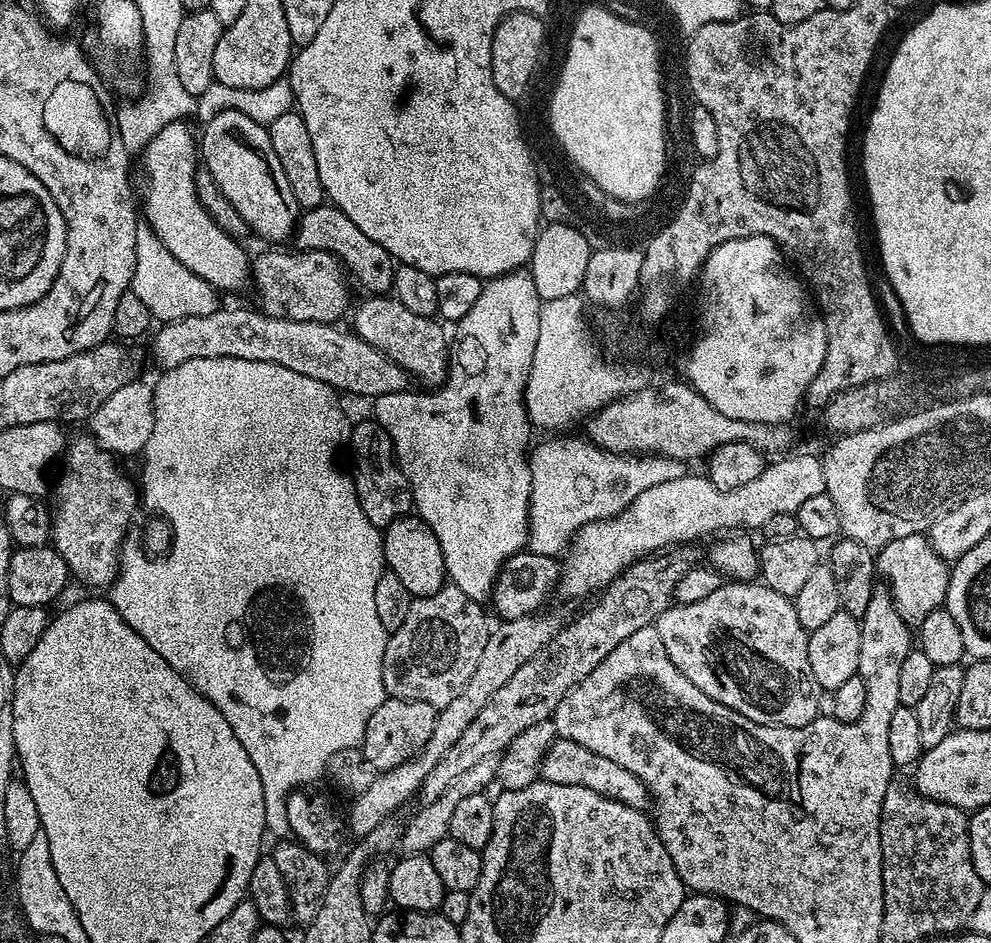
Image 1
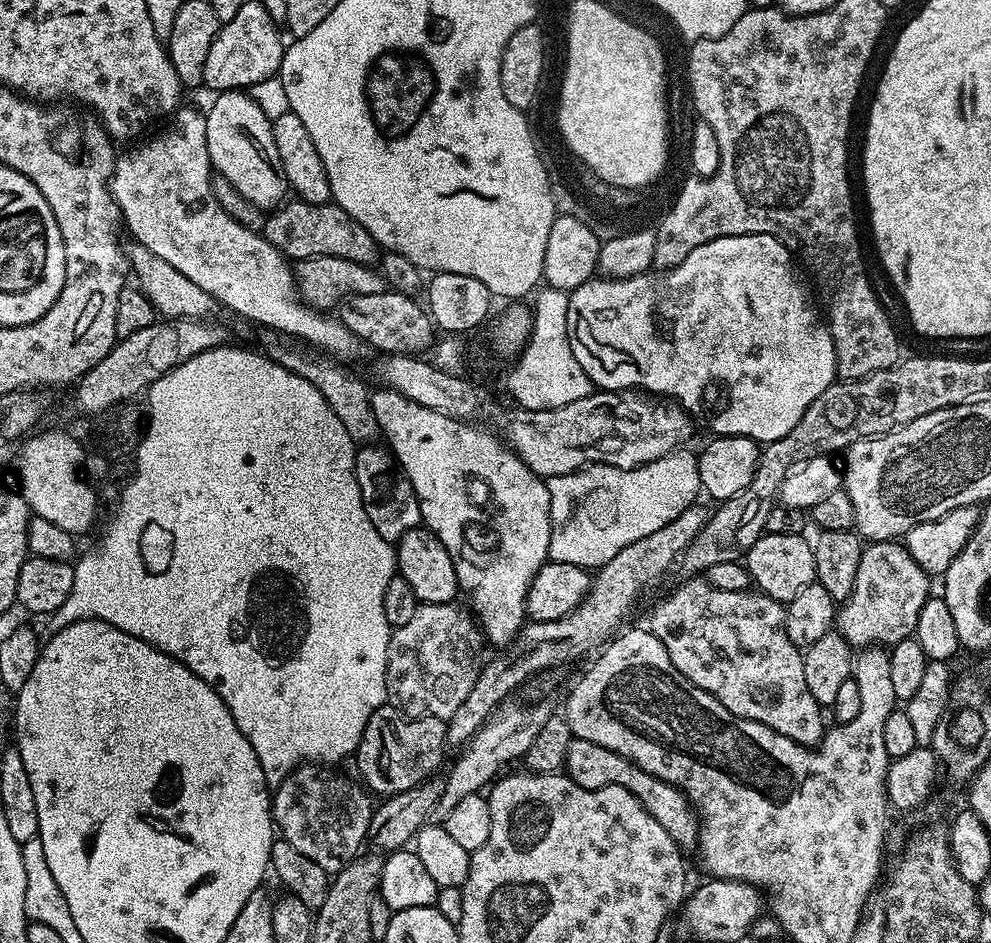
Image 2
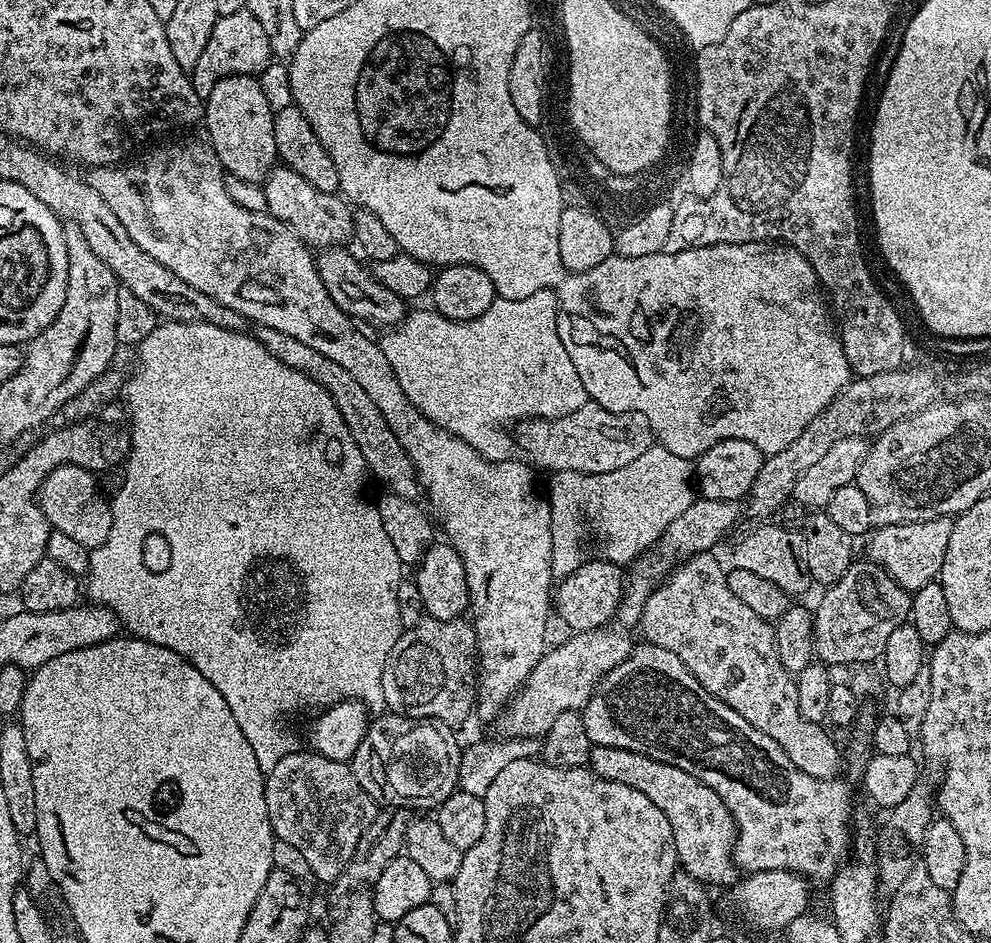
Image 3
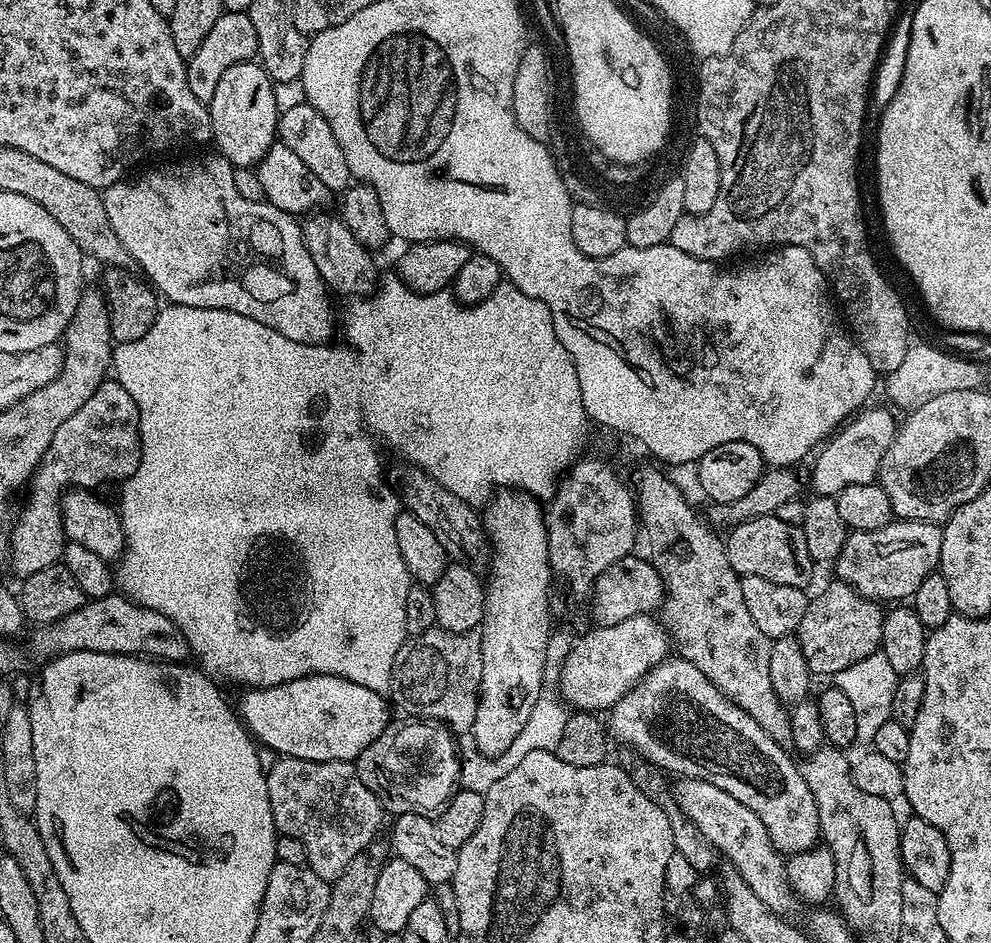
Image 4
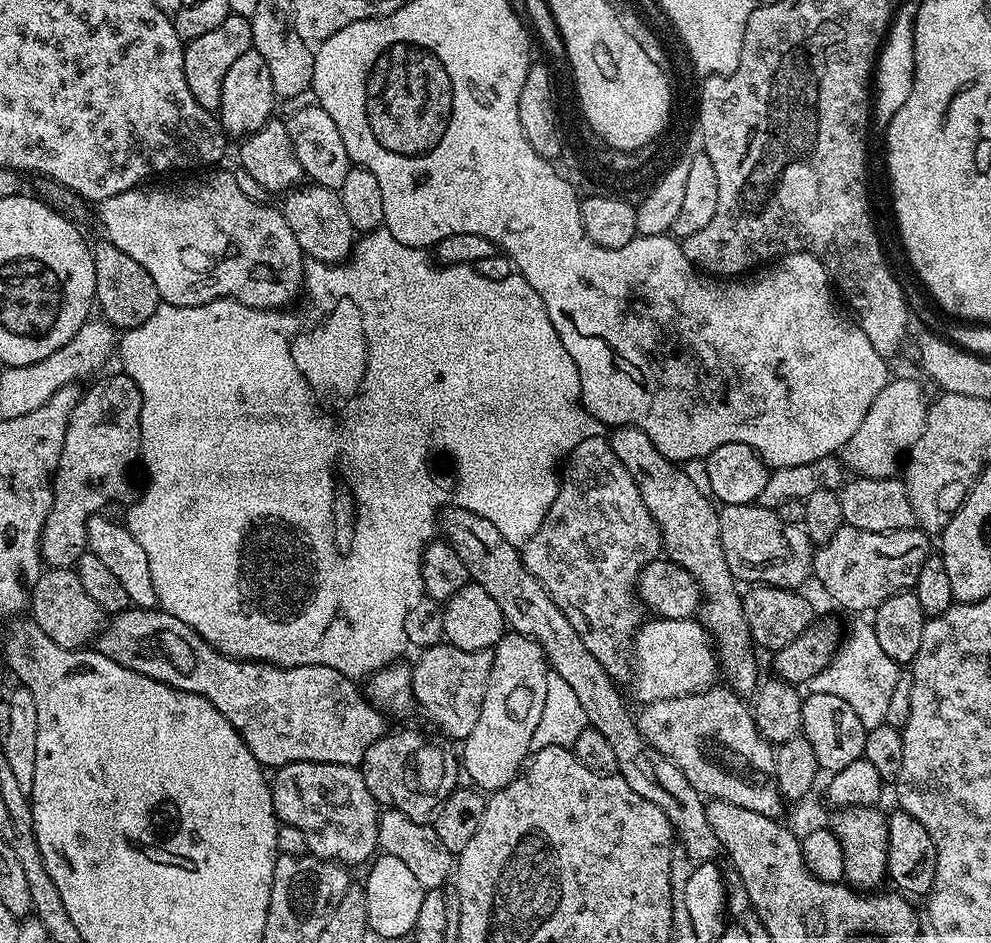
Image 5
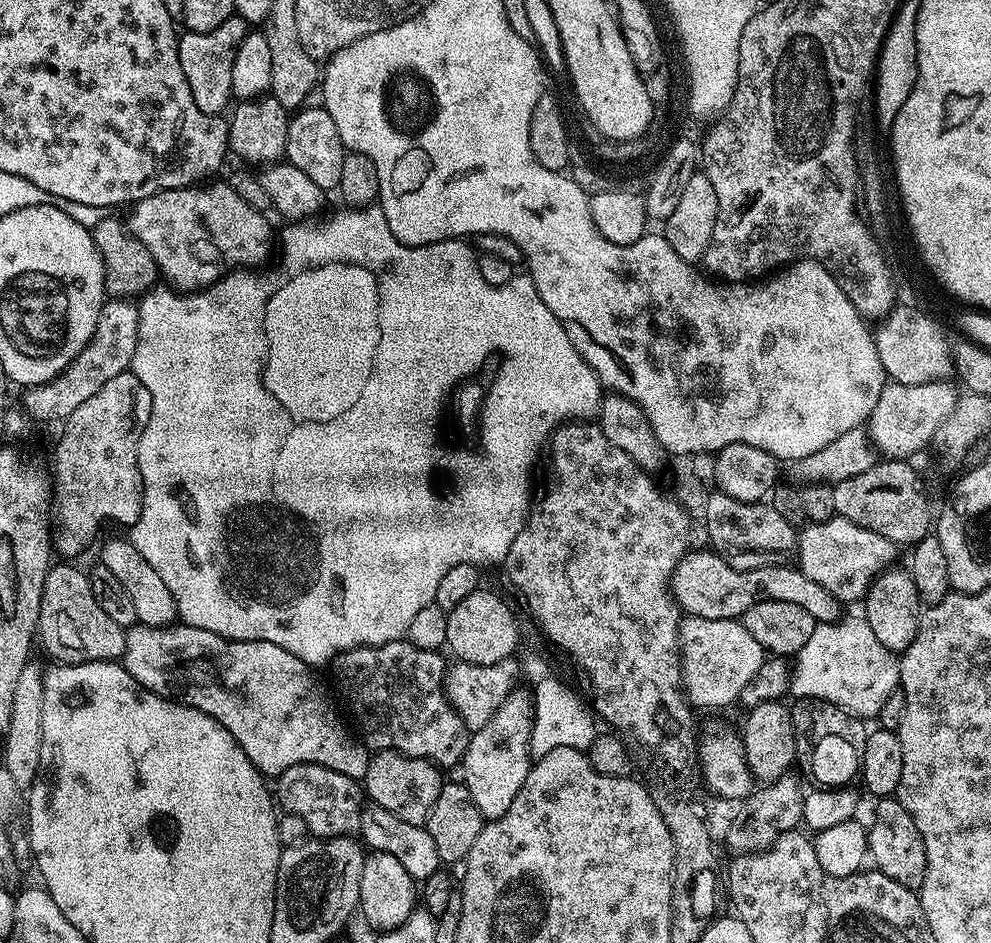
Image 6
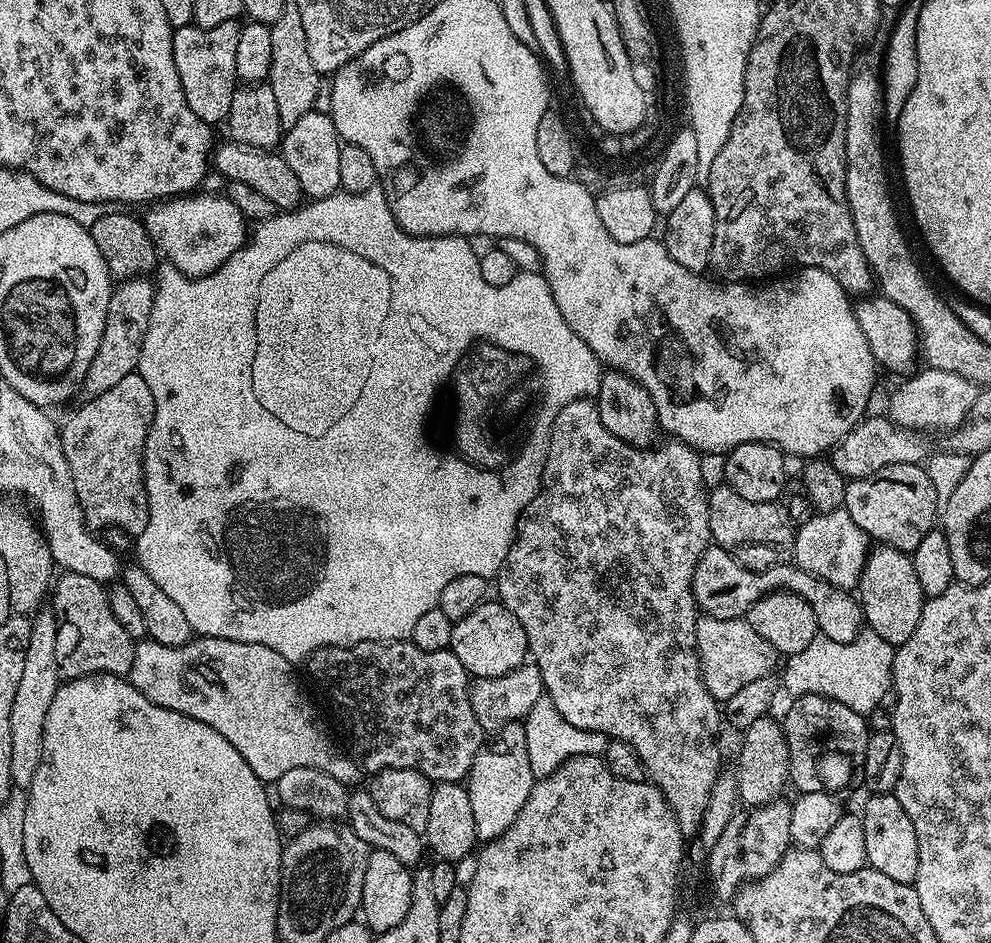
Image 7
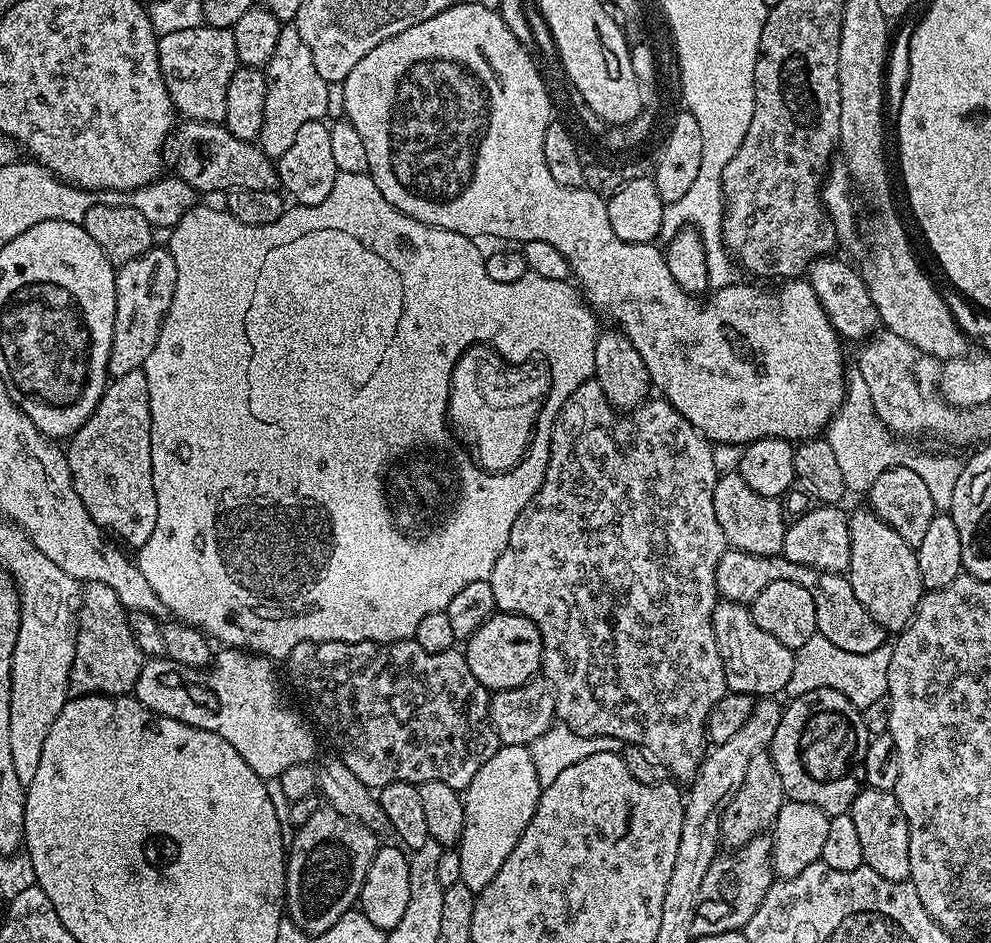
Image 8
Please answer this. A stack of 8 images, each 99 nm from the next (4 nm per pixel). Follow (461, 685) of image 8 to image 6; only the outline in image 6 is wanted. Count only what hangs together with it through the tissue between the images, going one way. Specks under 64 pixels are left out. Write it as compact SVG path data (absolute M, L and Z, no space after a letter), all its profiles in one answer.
M405 638L380 644L376 648L352 648L336 657L331 665L332 672L336 675L336 684L340 687L341 694L348 699L348 704L364 731L363 743L369 749L391 750L431 760L444 770L451 764L459 765L463 761L470 733L444 695L446 663L440 655L439 651L422 650Z

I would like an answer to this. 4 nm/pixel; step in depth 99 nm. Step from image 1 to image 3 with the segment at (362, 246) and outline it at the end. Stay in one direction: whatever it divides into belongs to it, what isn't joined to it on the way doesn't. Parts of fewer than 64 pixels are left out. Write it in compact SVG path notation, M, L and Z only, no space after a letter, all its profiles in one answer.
M283 166L273 167L263 185L269 214L278 218L278 222L286 225L309 248L338 248L351 241L353 209L343 195L318 190L306 182L302 174Z

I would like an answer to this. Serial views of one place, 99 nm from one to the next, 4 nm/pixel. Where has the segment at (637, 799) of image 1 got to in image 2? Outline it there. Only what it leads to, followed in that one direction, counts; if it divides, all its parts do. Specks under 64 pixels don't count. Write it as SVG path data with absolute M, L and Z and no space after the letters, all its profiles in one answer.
M573 739L566 750L566 762L563 771L578 786L586 790L598 790L606 786L622 786L622 790L630 790L638 802L650 814L650 818L661 824L668 831L670 838L674 838L681 850L695 849L700 839L700 818L692 801L674 786L662 782L662 778L654 778L654 774L646 774L642 766L622 758L622 754L614 754L614 750L606 750L606 746L598 746L598 742L586 742Z

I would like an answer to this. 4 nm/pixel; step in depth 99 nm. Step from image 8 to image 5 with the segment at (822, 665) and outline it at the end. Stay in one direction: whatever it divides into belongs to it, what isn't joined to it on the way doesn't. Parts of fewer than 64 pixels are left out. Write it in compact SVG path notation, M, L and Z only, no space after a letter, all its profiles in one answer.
M865 620L854 623L850 632L845 633L831 662L809 681L808 686L813 692L837 695L842 701L849 703L865 731L868 731L884 723L891 691L894 690L900 673L900 666L883 653L871 623Z

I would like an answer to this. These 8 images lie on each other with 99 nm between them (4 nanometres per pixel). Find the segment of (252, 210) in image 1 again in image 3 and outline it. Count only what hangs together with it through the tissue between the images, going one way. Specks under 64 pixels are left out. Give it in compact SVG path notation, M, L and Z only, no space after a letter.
M227 76L222 78L210 90L210 94L202 104L202 124L208 127L207 143L218 154L220 164L225 173L234 178L246 178L246 182L263 184L269 172L277 163L278 157L274 146L274 111L266 100L262 86L256 76Z

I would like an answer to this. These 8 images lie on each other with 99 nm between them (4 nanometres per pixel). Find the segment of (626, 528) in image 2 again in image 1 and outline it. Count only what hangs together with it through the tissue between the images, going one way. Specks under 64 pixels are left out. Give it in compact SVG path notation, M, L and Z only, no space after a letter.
M586 438L546 440L529 451L531 496L527 547L547 556L561 555L582 528L624 512L642 490L687 475L687 465L668 456L627 456L608 452Z

